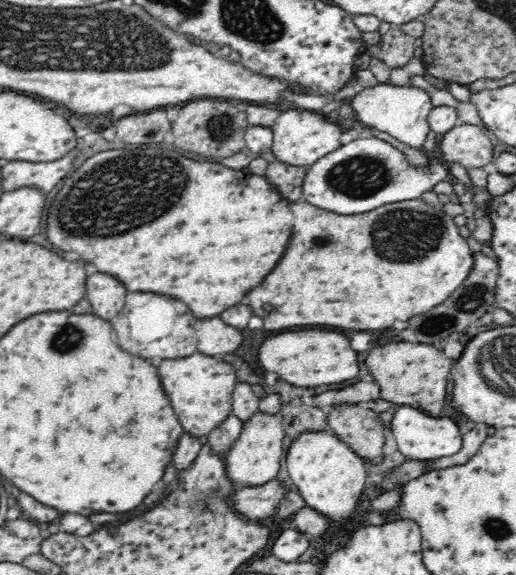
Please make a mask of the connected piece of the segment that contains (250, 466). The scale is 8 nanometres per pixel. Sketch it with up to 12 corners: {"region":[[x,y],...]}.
{"region":[[260,410],[243,422],[224,456],[240,487],[278,476],[284,456],[281,414]]}

